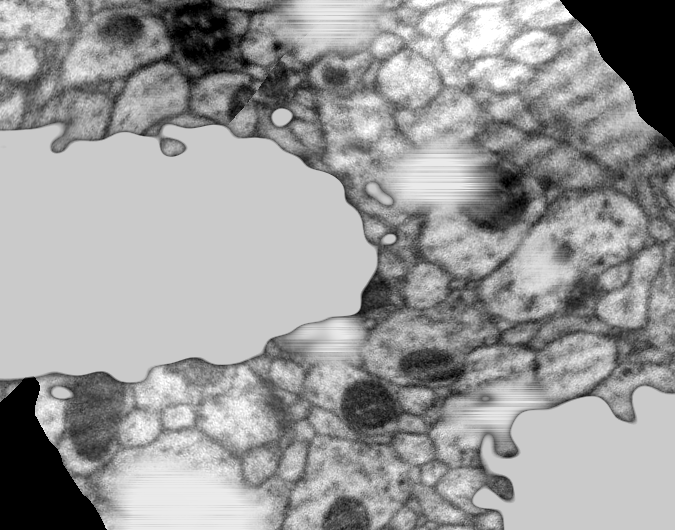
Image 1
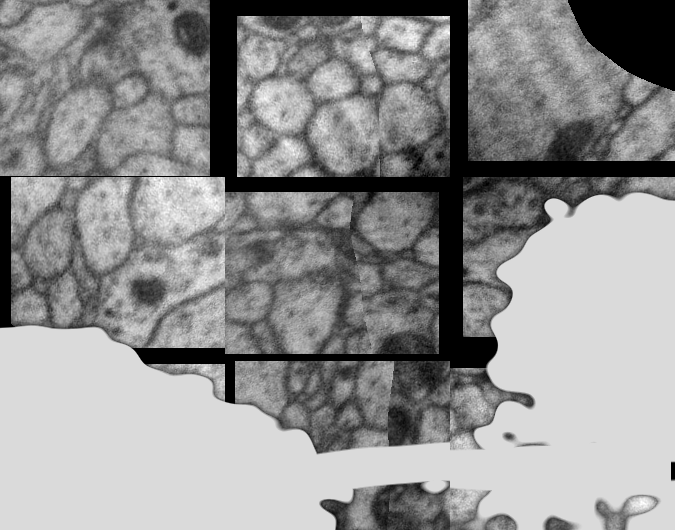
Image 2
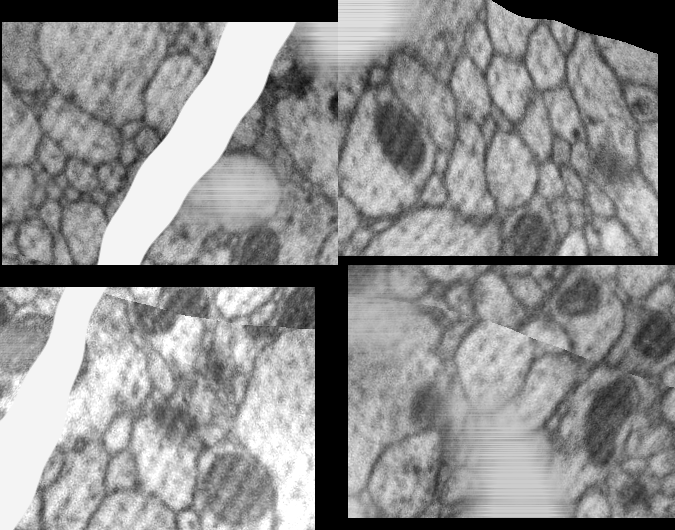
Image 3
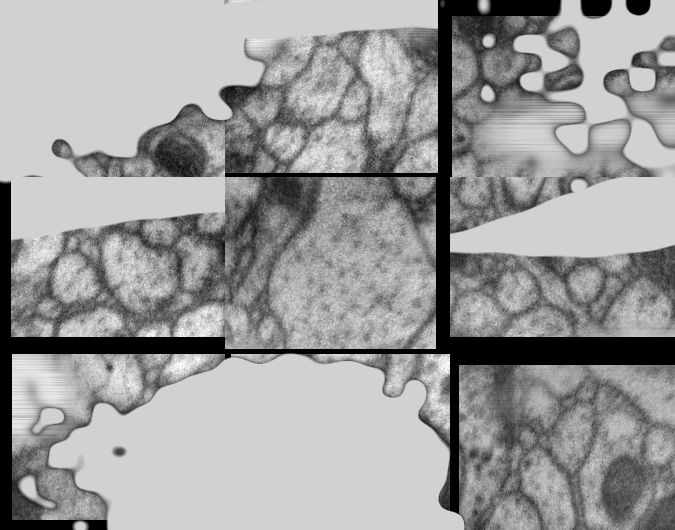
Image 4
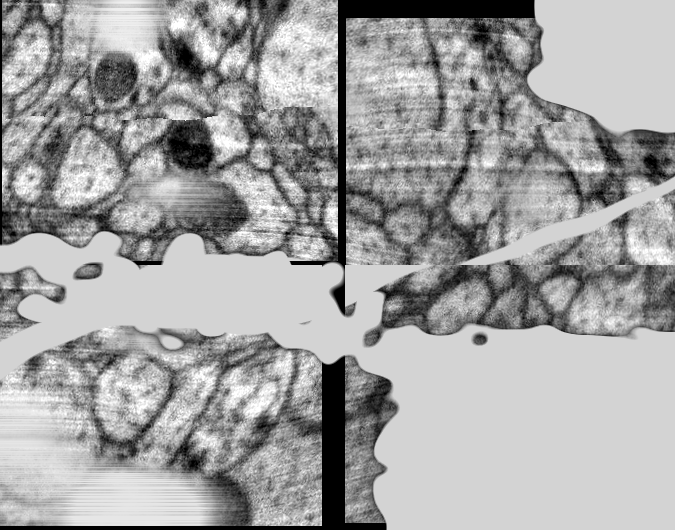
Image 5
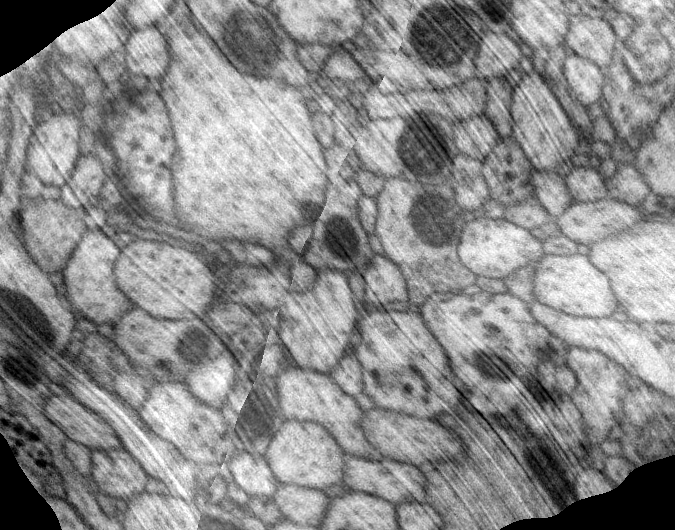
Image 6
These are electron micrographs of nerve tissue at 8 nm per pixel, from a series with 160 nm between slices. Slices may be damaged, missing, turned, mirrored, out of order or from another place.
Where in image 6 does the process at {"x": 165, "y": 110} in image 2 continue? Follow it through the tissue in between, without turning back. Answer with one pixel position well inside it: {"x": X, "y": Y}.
{"x": 163, "y": 351}

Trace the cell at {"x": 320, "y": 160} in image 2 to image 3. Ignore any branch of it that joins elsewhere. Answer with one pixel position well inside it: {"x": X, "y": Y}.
{"x": 511, "y": 172}

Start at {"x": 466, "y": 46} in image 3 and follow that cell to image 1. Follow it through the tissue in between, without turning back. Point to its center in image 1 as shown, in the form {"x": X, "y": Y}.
{"x": 534, "y": 46}

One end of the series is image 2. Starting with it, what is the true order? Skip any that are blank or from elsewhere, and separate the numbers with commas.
2, 5, 4, 6, 3, 1

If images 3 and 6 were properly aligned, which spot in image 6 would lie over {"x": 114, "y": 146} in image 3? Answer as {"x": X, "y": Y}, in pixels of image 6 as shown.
{"x": 582, "y": 228}

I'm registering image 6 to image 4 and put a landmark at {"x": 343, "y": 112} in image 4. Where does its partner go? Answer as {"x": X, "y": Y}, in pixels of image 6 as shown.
{"x": 139, "y": 376}

